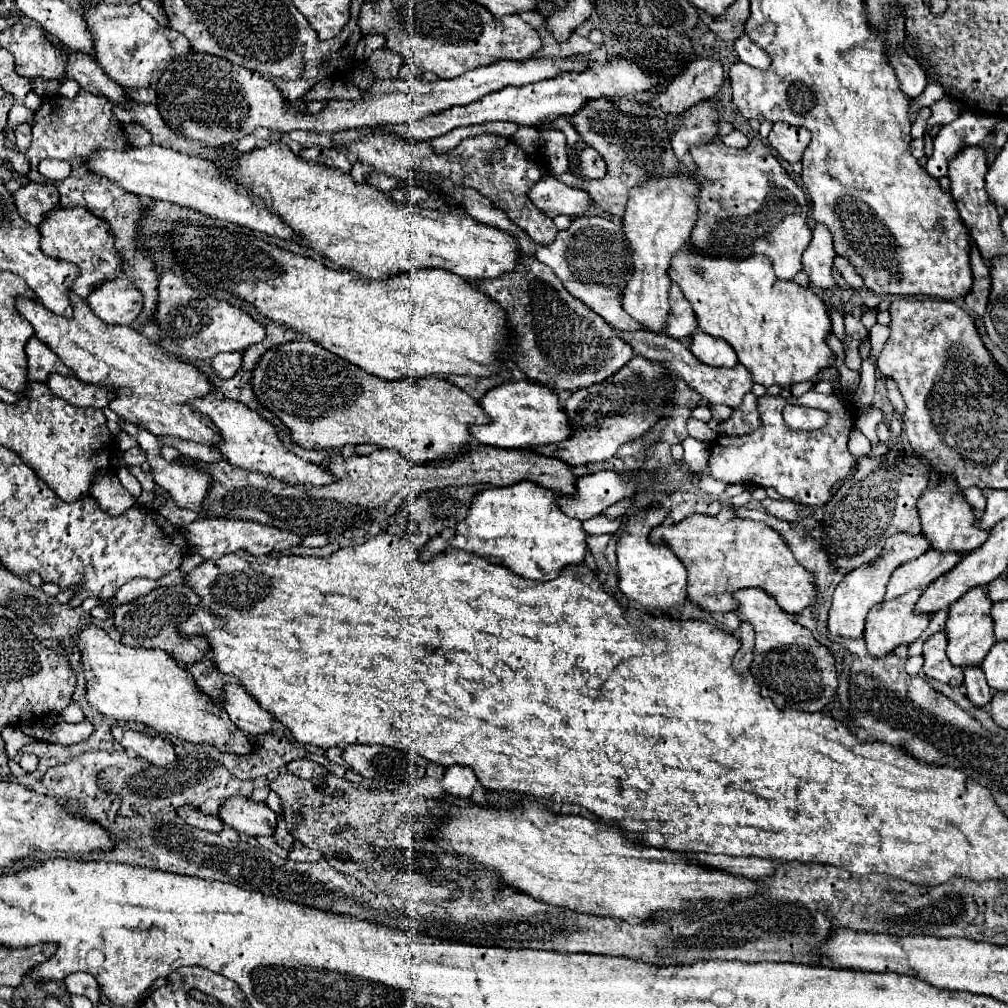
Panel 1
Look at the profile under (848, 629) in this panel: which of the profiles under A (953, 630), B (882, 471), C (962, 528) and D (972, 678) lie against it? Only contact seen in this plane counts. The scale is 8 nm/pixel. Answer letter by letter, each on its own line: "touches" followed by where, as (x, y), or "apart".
A: apart
B: touches (882, 547)
C: touches (925, 539)
D: apart

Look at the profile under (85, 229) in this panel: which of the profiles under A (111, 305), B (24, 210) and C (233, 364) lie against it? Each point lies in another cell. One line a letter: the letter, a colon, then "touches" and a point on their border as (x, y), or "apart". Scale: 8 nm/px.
A: touches (102, 283)
B: touches (46, 213)
C: apart

